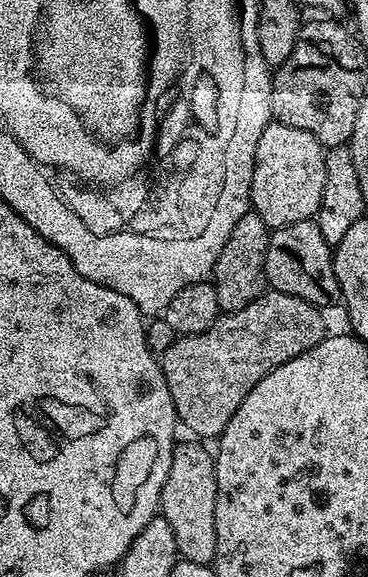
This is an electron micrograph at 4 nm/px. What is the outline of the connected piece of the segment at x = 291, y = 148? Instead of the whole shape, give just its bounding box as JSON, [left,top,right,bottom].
[251,123,325,230]

